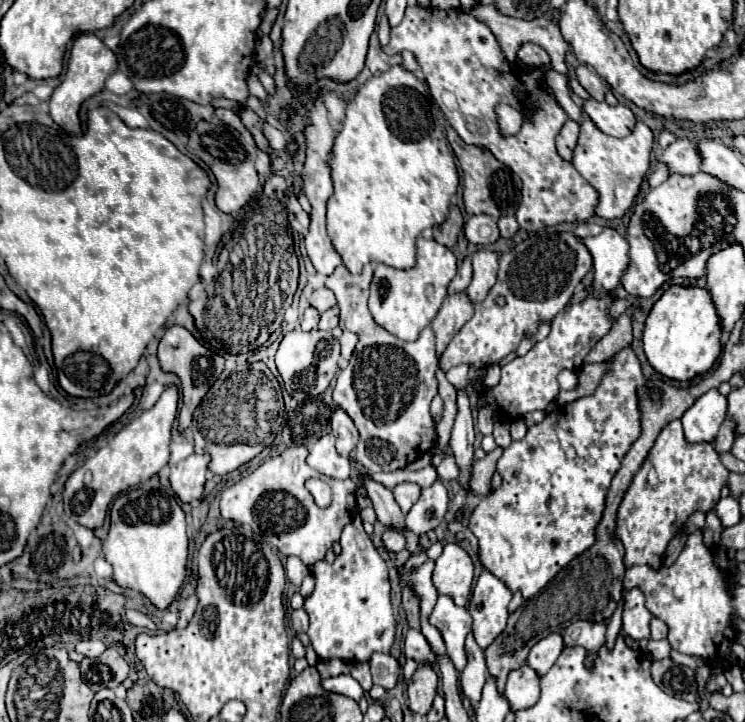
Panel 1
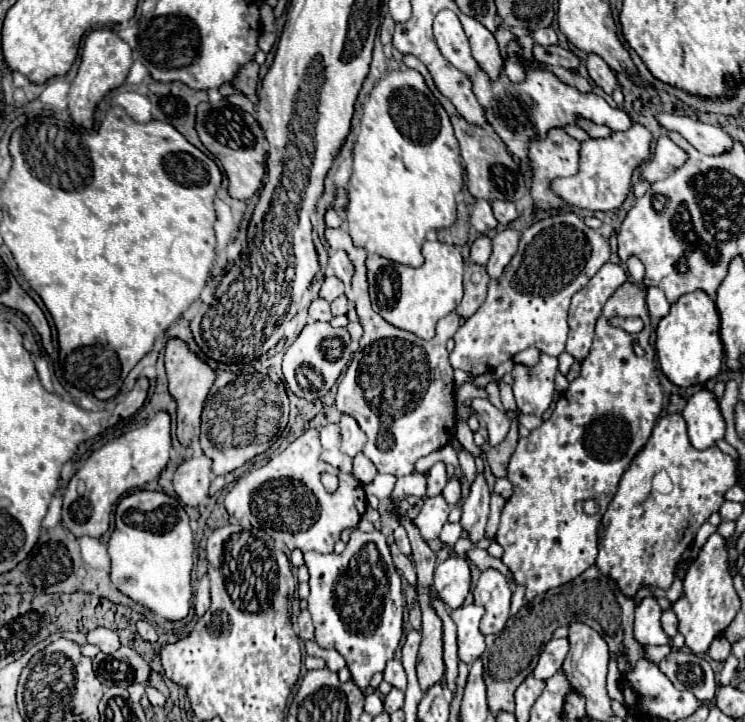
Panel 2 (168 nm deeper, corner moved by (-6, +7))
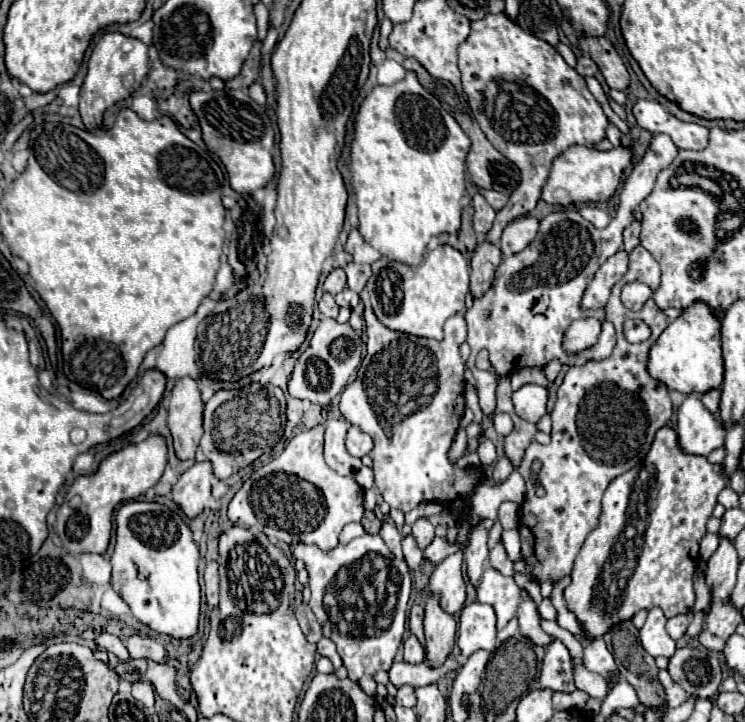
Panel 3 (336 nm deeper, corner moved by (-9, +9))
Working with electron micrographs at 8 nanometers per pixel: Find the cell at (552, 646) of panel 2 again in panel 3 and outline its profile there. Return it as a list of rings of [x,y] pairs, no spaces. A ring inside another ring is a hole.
[[[554,639],[544,655],[540,669],[540,687],[562,693],[572,693],[576,689],[572,677],[570,653],[560,639]]]

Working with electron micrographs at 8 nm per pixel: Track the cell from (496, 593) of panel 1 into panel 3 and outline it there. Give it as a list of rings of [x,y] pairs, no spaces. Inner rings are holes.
[[[488,567],[478,585],[478,601],[488,603],[496,611],[496,627],[504,629],[508,621],[516,615],[520,603],[520,589],[512,577],[500,575],[496,569]]]

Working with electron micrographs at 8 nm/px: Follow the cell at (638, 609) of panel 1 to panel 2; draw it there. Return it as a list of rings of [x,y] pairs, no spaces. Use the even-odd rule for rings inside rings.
[[[643,599],[635,609],[635,639],[647,645],[667,645],[669,637],[661,629],[661,609],[655,599]]]

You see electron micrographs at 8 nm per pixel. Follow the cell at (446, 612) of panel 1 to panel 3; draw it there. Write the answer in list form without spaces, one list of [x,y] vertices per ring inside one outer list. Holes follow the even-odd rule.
[[[474,601],[462,609],[458,621],[458,647],[464,657],[470,657],[478,649],[496,649],[496,615],[490,605]]]

